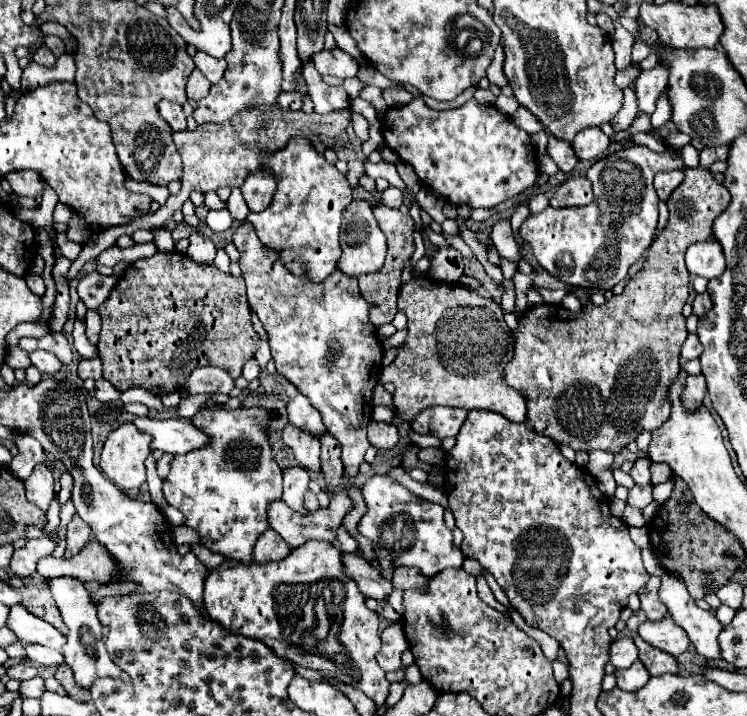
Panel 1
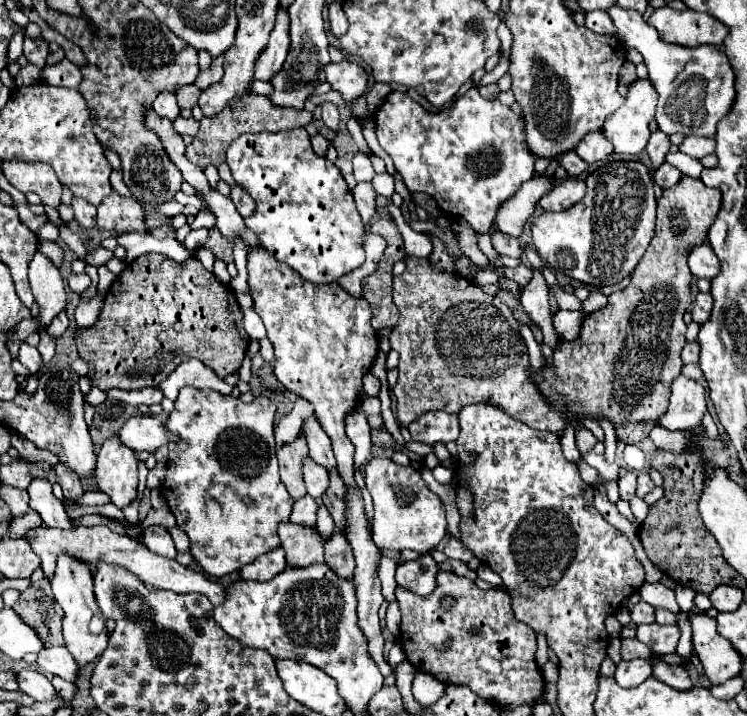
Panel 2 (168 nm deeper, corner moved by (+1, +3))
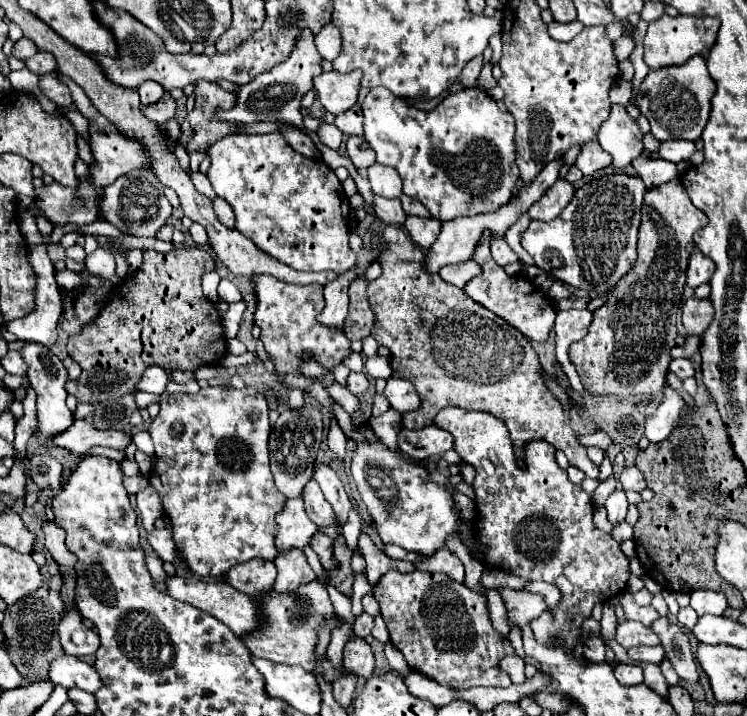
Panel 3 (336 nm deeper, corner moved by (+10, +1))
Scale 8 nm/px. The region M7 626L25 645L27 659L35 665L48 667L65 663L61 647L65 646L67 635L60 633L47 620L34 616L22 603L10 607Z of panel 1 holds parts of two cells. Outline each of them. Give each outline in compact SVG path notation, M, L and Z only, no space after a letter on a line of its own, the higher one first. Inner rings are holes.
M22 603L10 607L7 626L23 645L40 644L61 651L67 641L67 635L60 633L47 620L34 616Z
M28 644L25 645L25 652L27 654L27 659L35 665L44 666L58 666L65 663L65 658L63 658L61 651L53 650L47 646L40 644Z

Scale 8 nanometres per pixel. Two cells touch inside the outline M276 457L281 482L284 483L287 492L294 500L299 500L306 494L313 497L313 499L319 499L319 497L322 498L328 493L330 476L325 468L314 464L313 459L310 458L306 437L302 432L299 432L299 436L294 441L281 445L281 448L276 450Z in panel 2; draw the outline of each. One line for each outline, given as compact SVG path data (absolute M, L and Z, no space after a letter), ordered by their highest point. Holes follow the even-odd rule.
M302 432L294 441L289 441L276 450L281 482L294 500L307 494L302 468L304 459L310 458L306 437Z
M308 458L304 459L302 472L304 485L309 496L313 497L313 499L319 499L319 497L322 498L328 493L330 476L325 468L314 464L313 459Z

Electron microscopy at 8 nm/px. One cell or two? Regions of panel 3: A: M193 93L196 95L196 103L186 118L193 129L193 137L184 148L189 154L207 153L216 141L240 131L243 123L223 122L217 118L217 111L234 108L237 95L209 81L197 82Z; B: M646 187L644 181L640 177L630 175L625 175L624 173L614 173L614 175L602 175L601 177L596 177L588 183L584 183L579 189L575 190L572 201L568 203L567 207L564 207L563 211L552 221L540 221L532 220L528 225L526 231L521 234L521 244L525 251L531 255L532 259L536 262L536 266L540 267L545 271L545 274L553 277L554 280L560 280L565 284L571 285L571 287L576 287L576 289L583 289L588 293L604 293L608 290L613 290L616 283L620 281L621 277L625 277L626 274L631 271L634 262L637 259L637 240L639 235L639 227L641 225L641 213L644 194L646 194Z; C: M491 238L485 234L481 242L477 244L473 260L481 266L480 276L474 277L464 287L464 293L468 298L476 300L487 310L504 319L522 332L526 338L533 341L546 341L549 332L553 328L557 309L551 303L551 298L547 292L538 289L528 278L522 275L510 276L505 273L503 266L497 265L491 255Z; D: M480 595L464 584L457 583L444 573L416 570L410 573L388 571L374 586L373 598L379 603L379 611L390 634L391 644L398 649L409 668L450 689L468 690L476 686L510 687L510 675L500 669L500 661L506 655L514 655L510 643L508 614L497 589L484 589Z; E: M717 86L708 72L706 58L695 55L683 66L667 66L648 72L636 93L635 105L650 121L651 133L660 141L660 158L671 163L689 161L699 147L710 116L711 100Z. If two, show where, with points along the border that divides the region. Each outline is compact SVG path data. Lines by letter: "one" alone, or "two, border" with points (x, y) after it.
A: one
B: one
C: one
D: two, border (485, 593), (489, 620), (503, 636), (507, 637)
E: two, border (661, 142), (672, 138), (694, 140), (697, 142)

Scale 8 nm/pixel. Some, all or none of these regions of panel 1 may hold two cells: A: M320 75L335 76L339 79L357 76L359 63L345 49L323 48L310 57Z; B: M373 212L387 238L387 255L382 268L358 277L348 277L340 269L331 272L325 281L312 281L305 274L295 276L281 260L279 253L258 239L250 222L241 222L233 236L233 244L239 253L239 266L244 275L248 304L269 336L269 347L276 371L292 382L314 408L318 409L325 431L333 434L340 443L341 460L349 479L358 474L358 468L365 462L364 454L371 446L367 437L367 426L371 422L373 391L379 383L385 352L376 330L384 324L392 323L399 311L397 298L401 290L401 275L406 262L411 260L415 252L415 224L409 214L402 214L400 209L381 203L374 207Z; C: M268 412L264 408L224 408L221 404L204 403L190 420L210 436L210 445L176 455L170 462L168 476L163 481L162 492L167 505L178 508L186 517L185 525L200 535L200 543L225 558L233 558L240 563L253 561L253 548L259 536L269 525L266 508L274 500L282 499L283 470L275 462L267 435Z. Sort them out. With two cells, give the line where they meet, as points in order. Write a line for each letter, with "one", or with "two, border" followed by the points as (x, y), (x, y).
A: one
B: two, border (357, 277), (358, 289), (368, 304), (368, 319), (377, 327)
C: one

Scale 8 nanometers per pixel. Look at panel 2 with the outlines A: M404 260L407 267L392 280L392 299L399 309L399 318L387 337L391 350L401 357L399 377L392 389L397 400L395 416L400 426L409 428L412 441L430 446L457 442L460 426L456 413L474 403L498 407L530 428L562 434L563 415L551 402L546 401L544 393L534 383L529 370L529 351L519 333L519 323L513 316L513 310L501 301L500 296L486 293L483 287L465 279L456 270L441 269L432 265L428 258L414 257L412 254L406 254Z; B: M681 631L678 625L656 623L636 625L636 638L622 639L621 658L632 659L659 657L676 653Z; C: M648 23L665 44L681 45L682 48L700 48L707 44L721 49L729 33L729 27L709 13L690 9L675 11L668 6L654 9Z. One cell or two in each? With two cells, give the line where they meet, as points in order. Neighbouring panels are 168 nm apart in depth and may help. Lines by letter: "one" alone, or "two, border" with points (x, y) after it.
A: two, border (455, 414), (441, 410), (428, 411), (416, 418), (408, 426)
B: two, border (635, 638), (644, 642), (655, 656)
C: one

